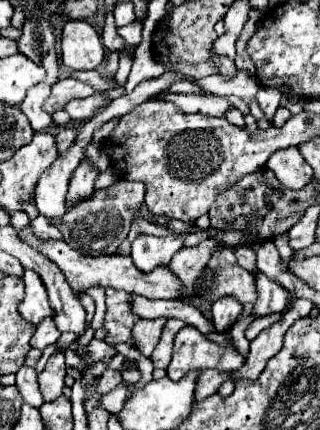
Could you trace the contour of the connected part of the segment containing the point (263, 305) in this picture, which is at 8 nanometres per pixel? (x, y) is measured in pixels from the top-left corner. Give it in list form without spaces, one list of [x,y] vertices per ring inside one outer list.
[[[263,274],[257,276],[257,292],[259,292],[259,300],[255,302],[253,312],[251,312],[253,318],[281,314],[285,306],[289,304],[287,290],[283,290],[279,284],[275,284],[273,280],[269,280]]]

